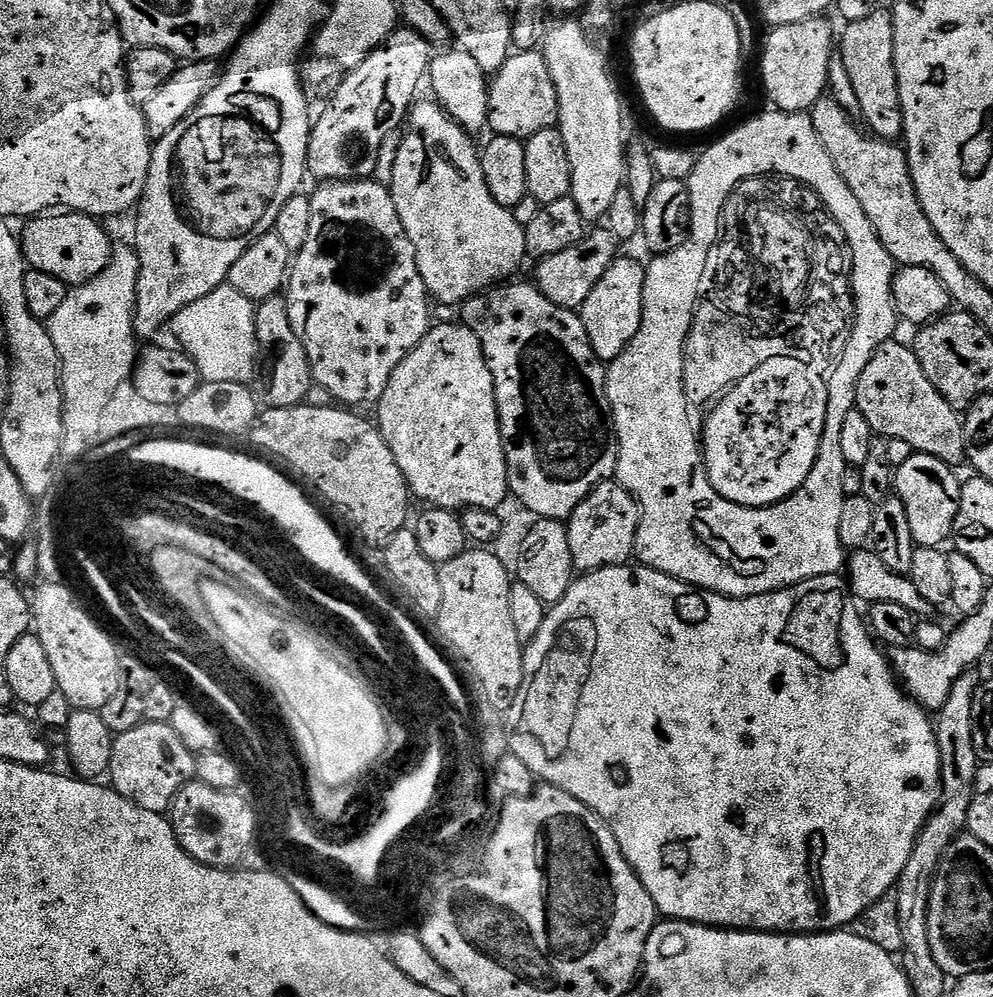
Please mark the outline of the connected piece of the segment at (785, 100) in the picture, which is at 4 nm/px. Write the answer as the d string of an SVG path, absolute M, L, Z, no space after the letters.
M817 18L806 22L794 22L781 28L773 27L764 44L764 53L760 56L760 72L764 75L764 92L772 99L771 107L782 112L807 113L829 91L828 71L834 64L834 36L832 24L828 18Z

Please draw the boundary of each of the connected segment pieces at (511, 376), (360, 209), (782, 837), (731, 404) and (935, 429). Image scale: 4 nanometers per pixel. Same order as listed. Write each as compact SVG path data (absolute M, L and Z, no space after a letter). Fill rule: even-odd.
M504 282L499 286L493 286L483 292L479 292L477 296L472 296L469 300L465 300L459 309L459 319L470 330L474 330L474 334L478 334L478 338L482 342L482 350L486 354L486 362L490 366L490 374L494 378L494 390L496 391L496 405L498 406L498 414L500 415L500 433L502 434L502 442L504 443L504 453L506 454L506 462L508 463L508 491L511 495L518 497L530 510L534 512L539 519L542 520L562 520L567 521L569 516L574 514L574 510L578 510L578 506L589 494L592 493L599 484L611 481L616 475L616 463L618 462L618 454L620 453L620 443L616 437L616 424L612 420L612 407L608 401L608 373L606 371L605 361L599 360L594 354L594 350L590 346L590 338L586 334L586 326L582 326L579 315L571 308L563 308L554 302L550 302L550 298L546 298L546 294L542 294L535 283L528 284L512 284L516 282Z
M369 178L367 180L334 180L321 183L314 194L311 193L310 226L305 236L304 245L295 253L294 271L286 281L286 299L289 306L289 318L293 324L294 334L301 340L305 352L311 360L312 371L318 377L318 384L333 396L335 403L340 406L356 406L352 404L375 405L386 390L386 382L390 382L390 374L398 370L402 358L422 342L428 332L428 304L430 297L428 287L422 282L422 274L418 270L418 262L414 254L414 246L409 235L402 226L402 218L398 216L397 207L394 206L391 191L387 185L382 186L381 181Z
M627 563L583 573L579 578L573 579L570 590L566 590L564 597L545 611L548 613L545 614L536 637L530 642L527 641L524 650L524 677L518 695L520 695L520 704L528 700L528 708L524 708L522 719L524 724L520 724L520 732L508 735L509 753L520 758L537 781L558 790L566 790L566 794L578 798L578 802L594 810L594 814L598 814L606 821L614 838L618 838L618 846L622 854L630 862L642 886L646 886L661 917L670 920L689 920L692 924L707 924L713 928L777 934L815 934L847 929L871 904L885 899L895 889L902 870L906 870L906 862L910 862L910 854L914 850L916 839L924 823L928 821L930 814L936 809L936 803L940 800L940 755L933 717L901 687L889 663L889 657L884 652L880 653L881 645L874 639L862 612L856 609L857 601L849 595L850 588L843 575L819 576L795 584L793 588L782 588L778 592L737 598L723 596L717 592L706 592L703 588L693 588L692 585L684 584L681 580L676 580L653 568L632 567L631 563ZM544 668L548 668L548 672L556 672L556 676L552 676L552 680L544 680ZM544 688L556 688L548 704L544 704Z
M776 360L774 366L762 366L734 394L724 395L717 402L704 432L702 428L705 468L714 490L727 501L747 508L765 508L785 500L809 476L820 452L828 405L822 380L801 363L784 364L784 360Z
M893 338L878 346L874 358L862 372L858 382L857 411L870 423L875 435L882 435L886 440L894 438L908 442L915 453L926 453L956 468L967 459L963 419L959 411L937 392L922 370L916 352L907 343L898 341Z

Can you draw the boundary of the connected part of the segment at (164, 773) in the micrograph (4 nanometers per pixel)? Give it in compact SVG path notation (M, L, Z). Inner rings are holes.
M143 722L132 730L126 730L125 733L117 735L112 741L112 757L108 772L112 780L111 787L116 789L117 794L124 796L130 802L142 806L142 810L151 812L167 813L171 809L174 798L179 794L187 784L193 783L196 774L196 761L198 756L186 748L184 742L171 723L152 724Z

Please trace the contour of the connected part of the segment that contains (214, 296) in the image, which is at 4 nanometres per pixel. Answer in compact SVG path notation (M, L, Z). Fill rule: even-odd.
M221 286L172 317L170 329L176 335L175 343L195 362L201 381L248 384L253 379L257 371L256 309L246 294Z

